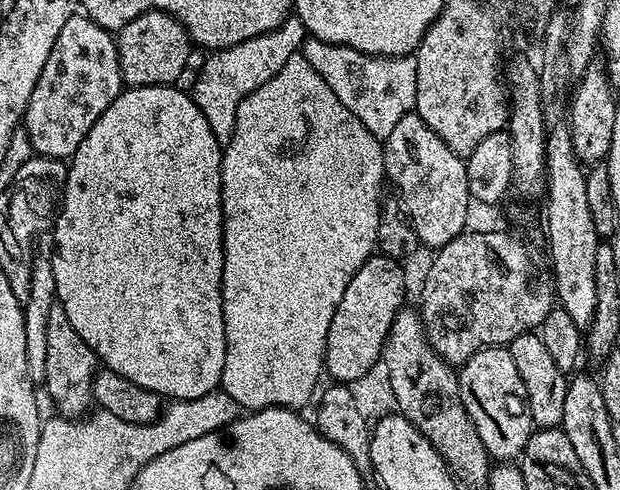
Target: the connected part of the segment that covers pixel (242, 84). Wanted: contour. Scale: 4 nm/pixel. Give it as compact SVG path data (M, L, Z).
M290 16L279 28L271 32L263 32L263 36L255 36L251 40L243 40L243 44L235 44L231 48L212 51L206 57L203 68L195 80L191 91L193 103L207 116L207 124L211 124L211 132L215 132L217 141L224 144L231 140L235 132L235 118L239 112L239 104L255 88L267 84L293 54L304 47L307 31L300 18Z

